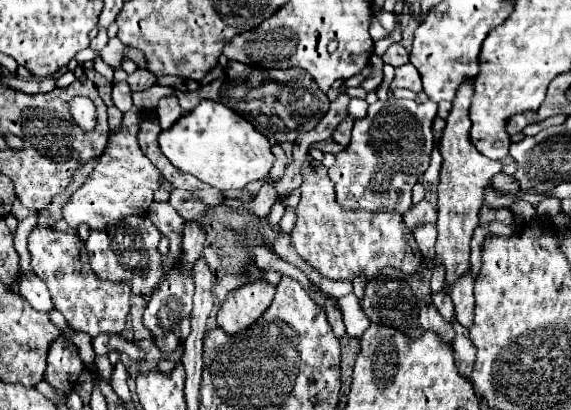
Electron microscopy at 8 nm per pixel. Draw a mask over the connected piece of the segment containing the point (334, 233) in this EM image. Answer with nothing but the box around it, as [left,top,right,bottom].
[291,158,419,280]

